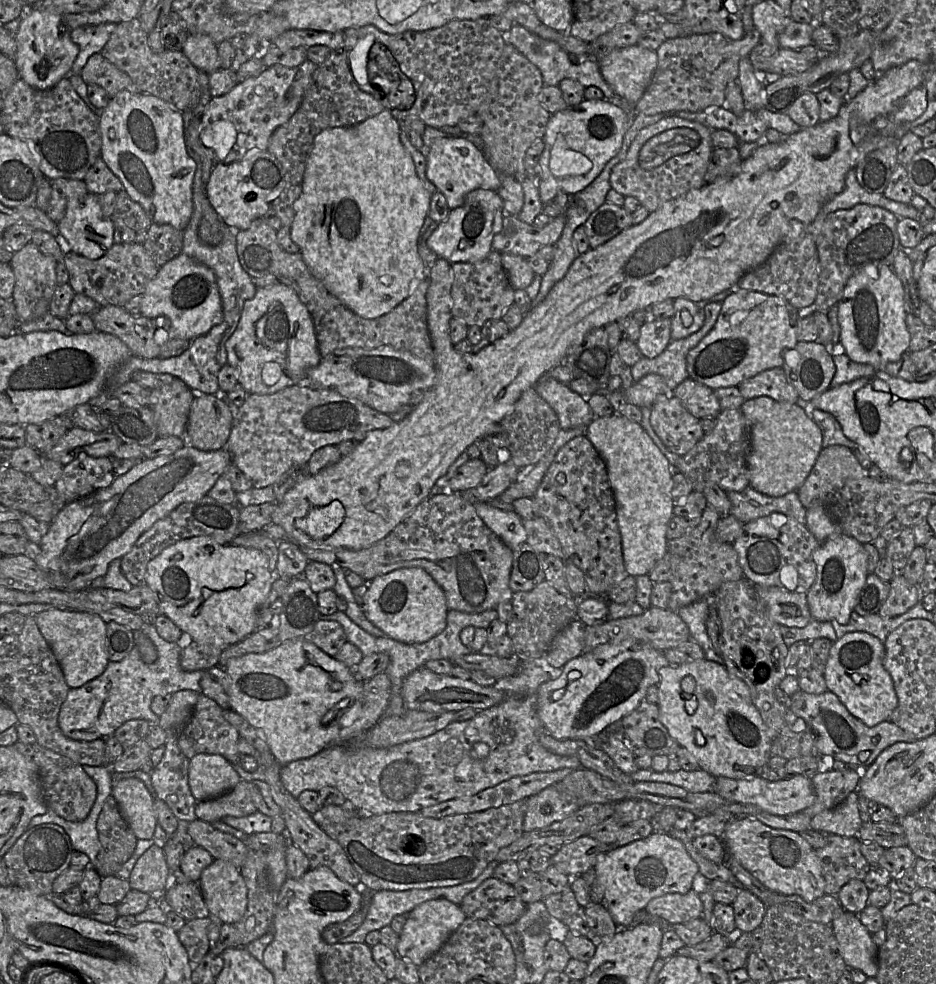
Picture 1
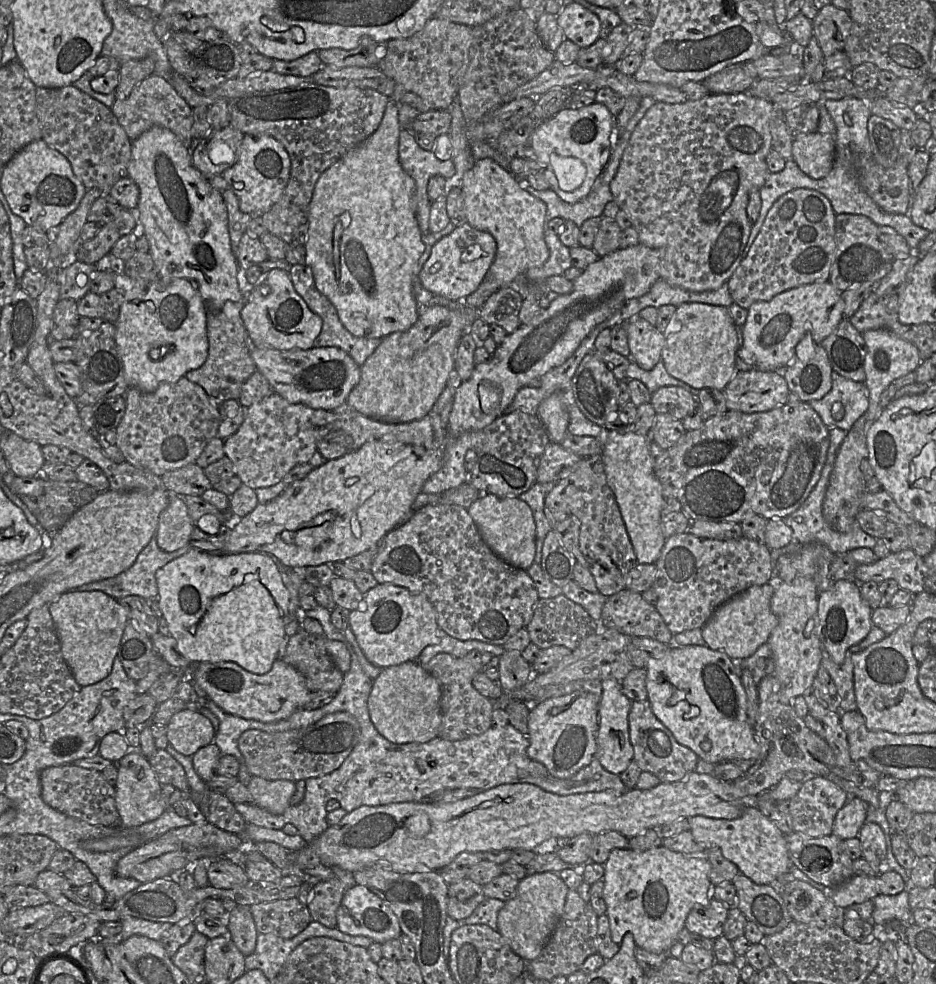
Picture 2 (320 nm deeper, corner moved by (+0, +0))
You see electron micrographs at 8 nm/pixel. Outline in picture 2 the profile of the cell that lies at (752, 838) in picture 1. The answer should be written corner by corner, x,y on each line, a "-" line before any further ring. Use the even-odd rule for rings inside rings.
747,806
739,818
732,820
705,816
694,816
688,820
689,831
706,853
710,849
720,849
723,856
754,883
770,885
790,873
793,863
785,835
756,806

